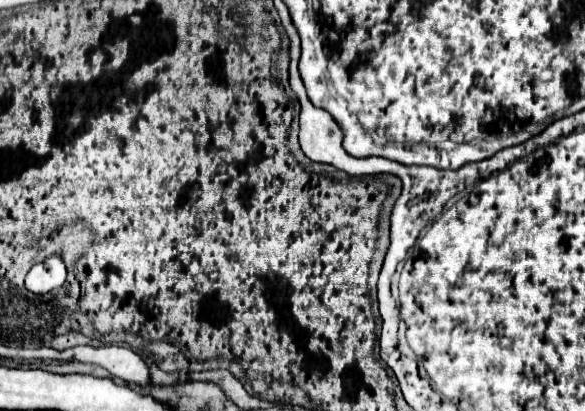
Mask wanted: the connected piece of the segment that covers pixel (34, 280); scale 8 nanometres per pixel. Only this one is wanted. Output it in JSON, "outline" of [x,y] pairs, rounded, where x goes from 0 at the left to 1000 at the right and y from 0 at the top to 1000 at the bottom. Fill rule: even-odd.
{"outline":[[[87,620],[77,635],[53,650],[43,679],[43,703],[60,718],[77,718],[111,689],[111,645],[104,635],[104,620]]]}

